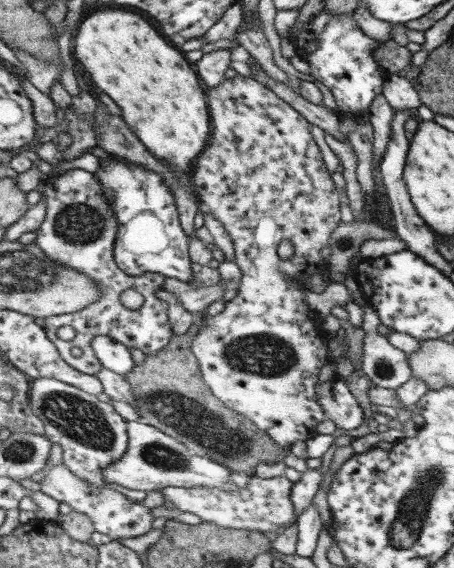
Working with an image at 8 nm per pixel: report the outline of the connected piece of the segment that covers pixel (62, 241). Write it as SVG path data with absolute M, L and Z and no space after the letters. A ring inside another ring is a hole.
M77 168L41 183L39 189L47 207L47 216L42 227L36 231L35 244L58 264L77 269L95 279L103 291L97 302L80 312L45 318L45 331L59 348L63 359L83 373L97 375L104 365L95 354L91 341L99 335L107 335L127 347L141 349L148 356L167 348L175 336L169 319L169 303L159 299L157 291L164 289L168 277L157 272L132 276L117 265L115 251L120 221L117 213L112 210L111 202L107 198L107 188L101 184L101 180L95 173ZM127 289L135 289L144 296L140 309L127 309L121 303L121 293ZM67 325L73 327L76 333L74 339L64 341L57 335L57 331ZM73 349L80 349L82 354L73 355Z

